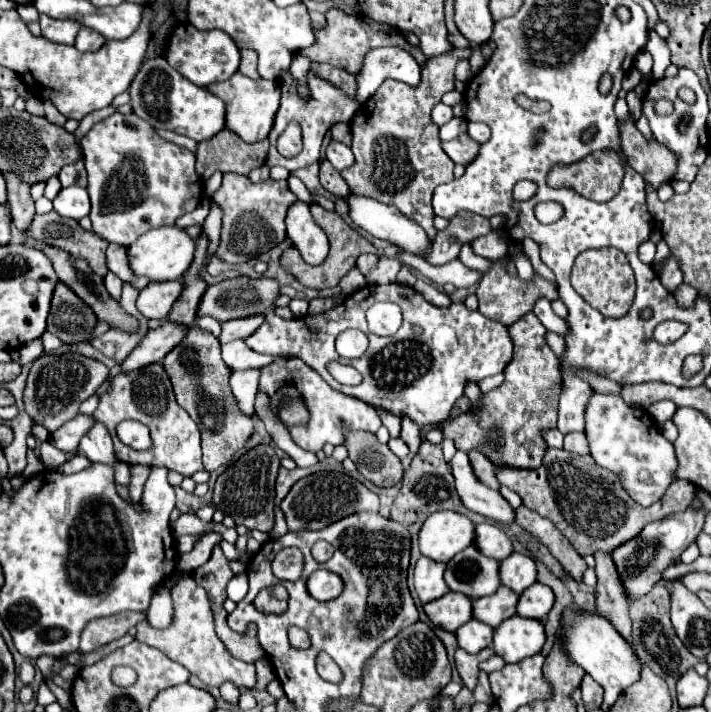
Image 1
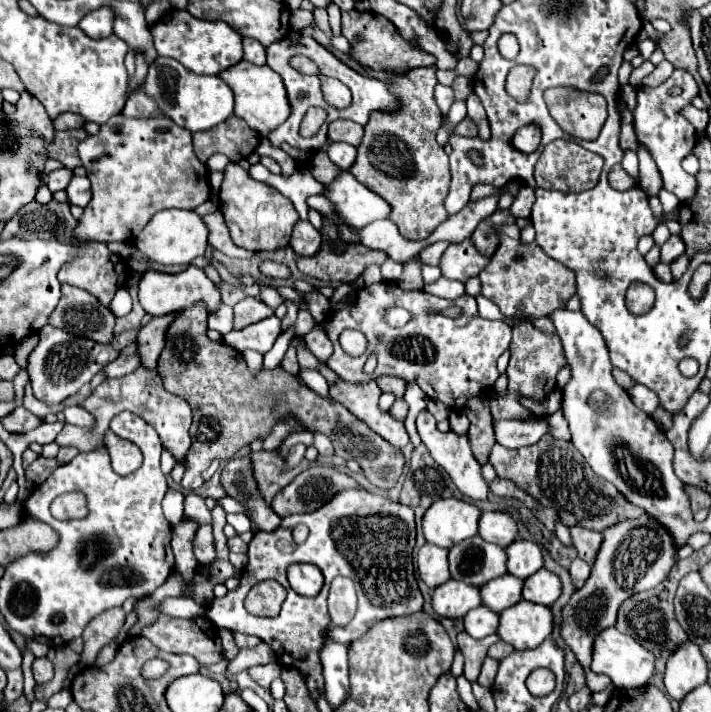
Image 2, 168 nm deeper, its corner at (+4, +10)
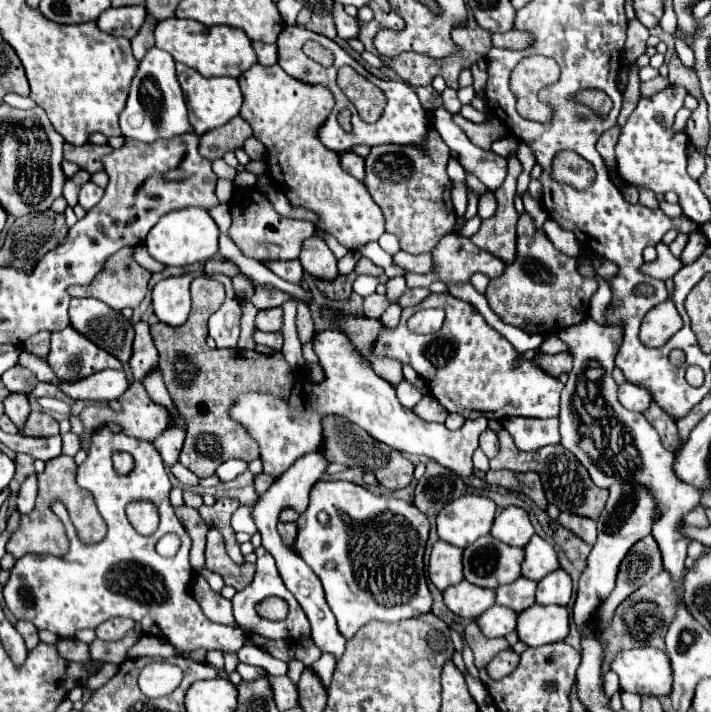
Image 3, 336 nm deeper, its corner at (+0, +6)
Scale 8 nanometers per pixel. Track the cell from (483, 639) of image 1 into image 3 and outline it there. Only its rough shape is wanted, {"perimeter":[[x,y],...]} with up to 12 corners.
{"perimeter":[[492,606],[476,618],[486,638],[506,636],[516,628],[514,610]]}

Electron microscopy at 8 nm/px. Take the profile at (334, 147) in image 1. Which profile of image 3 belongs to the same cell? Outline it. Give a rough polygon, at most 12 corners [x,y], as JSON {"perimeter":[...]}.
{"perimeter":[[354,152],[340,154],[344,172],[364,180],[364,158]]}

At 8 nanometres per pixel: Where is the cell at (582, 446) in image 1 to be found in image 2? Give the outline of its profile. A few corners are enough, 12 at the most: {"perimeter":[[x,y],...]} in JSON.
{"perimeter":[[562,412],[544,418],[548,434],[560,440],[570,440],[568,424]]}

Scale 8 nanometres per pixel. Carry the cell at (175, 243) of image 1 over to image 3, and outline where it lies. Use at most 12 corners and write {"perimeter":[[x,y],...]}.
{"perimeter":[[204,208],[164,214],[144,246],[164,266],[206,262],[218,226]]}

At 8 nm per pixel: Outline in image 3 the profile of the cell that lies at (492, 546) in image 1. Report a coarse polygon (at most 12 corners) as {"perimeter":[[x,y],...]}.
{"perimeter":[[508,506],[496,514],[490,534],[522,548],[534,528],[522,508]]}

